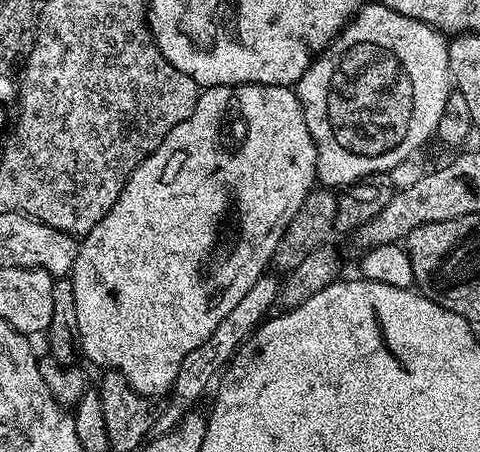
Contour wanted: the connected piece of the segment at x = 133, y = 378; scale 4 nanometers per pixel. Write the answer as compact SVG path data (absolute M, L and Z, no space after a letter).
M214 85L205 88L194 103L194 111L182 119L162 139L162 143L132 172L118 203L94 228L83 234L80 250L72 264L74 303L78 307L78 349L101 370L116 369L126 379L134 392L149 399L168 395L173 390L182 361L190 351L202 346L214 329L241 302L254 283L266 273L290 219L298 215L310 190L317 184L316 148L306 127L304 112L295 88L286 85Z

